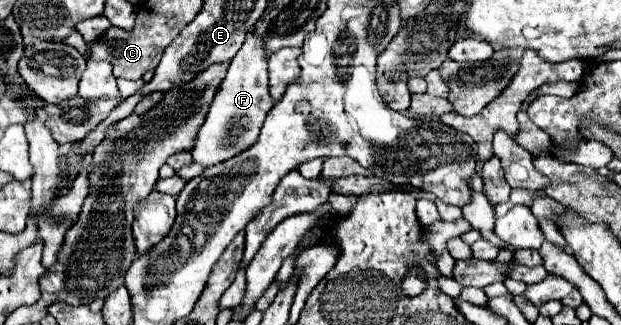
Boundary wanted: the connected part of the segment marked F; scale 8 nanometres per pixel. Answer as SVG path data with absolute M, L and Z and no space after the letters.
M249 32L245 44L237 52L237 56L231 60L227 78L223 80L223 84L211 104L209 118L201 126L197 144L191 152L195 162L209 168L209 166L215 166L219 162L233 158L241 150L253 146L257 142L261 124L273 106L275 106L275 102L269 94L265 50L261 48L261 40L257 40L257 36L253 36L253 32Z

